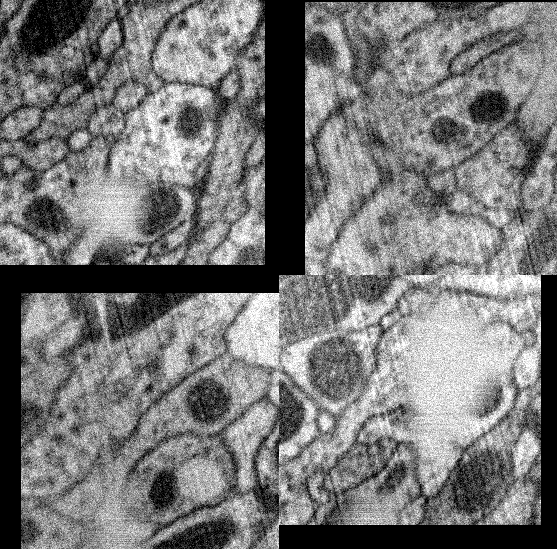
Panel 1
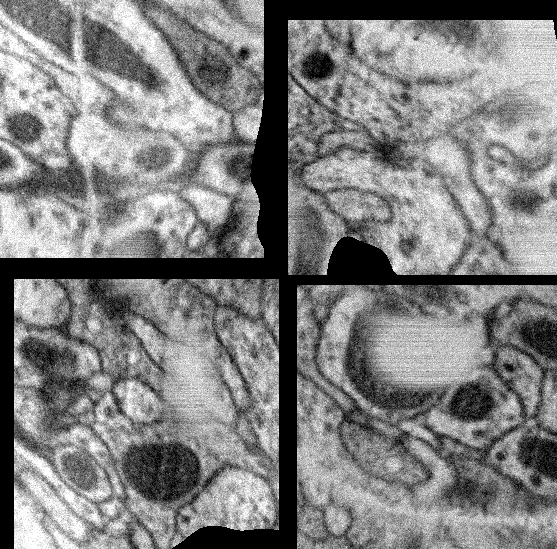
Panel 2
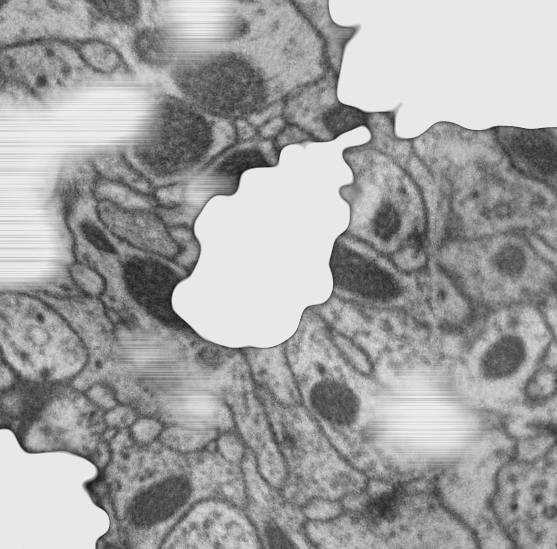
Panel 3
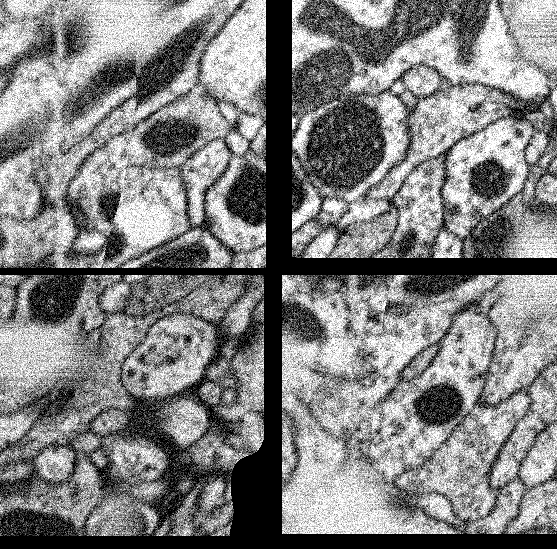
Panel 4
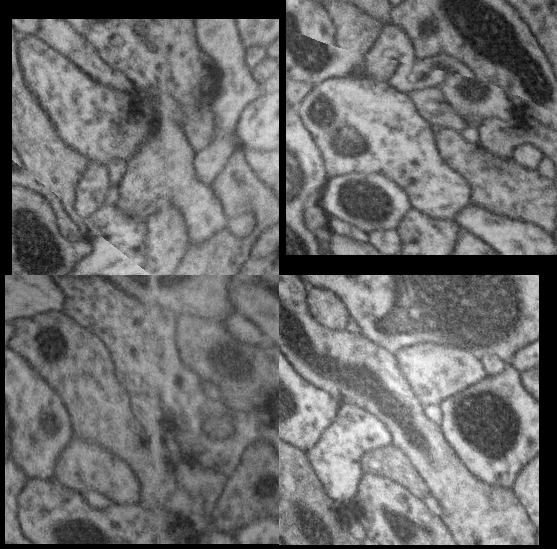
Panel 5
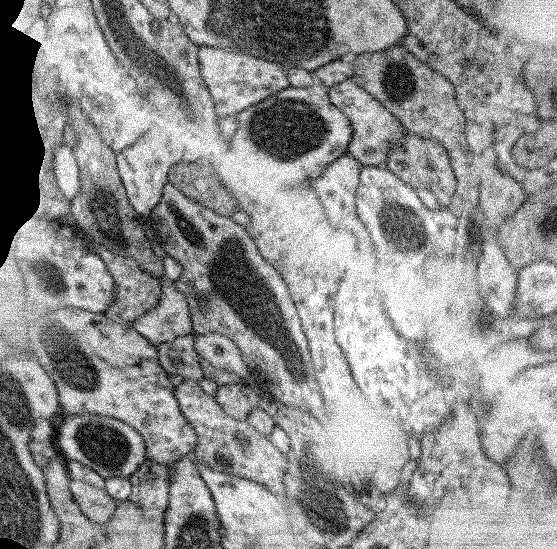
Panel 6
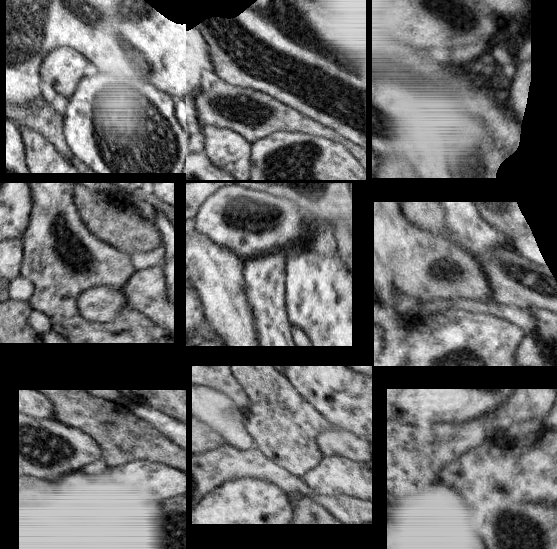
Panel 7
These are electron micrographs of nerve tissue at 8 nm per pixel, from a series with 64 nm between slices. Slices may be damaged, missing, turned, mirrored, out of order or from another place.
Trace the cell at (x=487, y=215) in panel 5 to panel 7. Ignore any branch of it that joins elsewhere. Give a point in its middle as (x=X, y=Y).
(x=240, y=511)

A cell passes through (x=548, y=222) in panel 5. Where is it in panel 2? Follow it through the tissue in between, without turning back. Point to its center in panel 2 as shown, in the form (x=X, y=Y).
(x=157, y=469)

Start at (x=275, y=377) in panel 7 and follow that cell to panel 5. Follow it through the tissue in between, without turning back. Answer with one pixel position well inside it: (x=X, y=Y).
(x=91, y=189)

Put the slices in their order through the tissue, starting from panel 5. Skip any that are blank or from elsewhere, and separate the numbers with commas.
5, 6, 1, 3, 4, 2, 7

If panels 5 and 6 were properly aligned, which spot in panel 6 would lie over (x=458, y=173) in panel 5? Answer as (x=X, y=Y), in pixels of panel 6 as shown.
(x=192, y=420)

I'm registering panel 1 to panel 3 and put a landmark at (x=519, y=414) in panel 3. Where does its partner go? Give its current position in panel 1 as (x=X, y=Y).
(x=311, y=111)

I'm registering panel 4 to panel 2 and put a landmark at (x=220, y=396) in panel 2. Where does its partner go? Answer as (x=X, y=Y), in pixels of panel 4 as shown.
(x=532, y=464)

